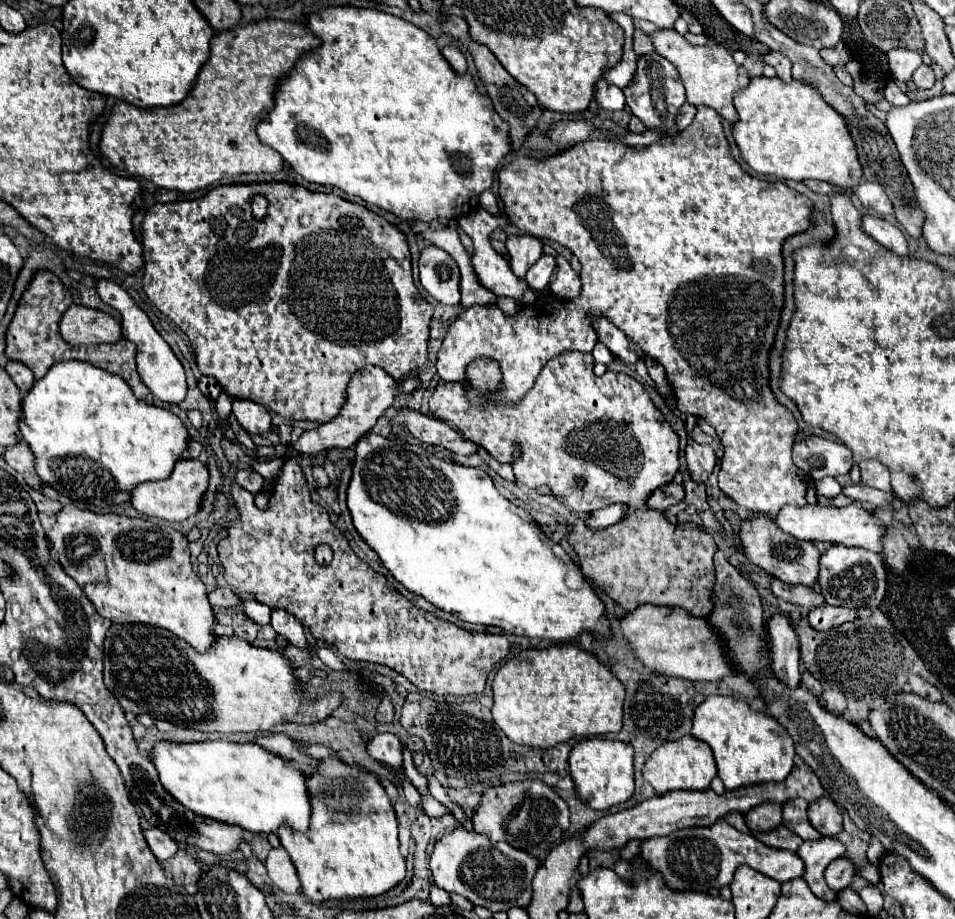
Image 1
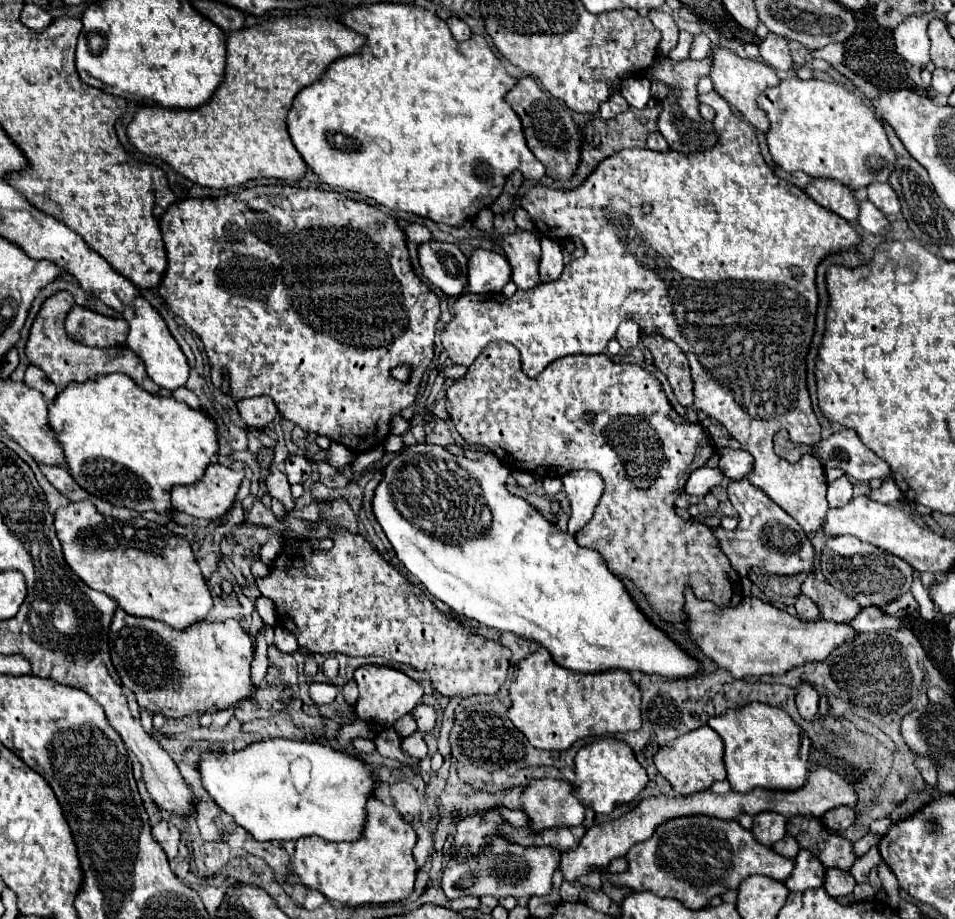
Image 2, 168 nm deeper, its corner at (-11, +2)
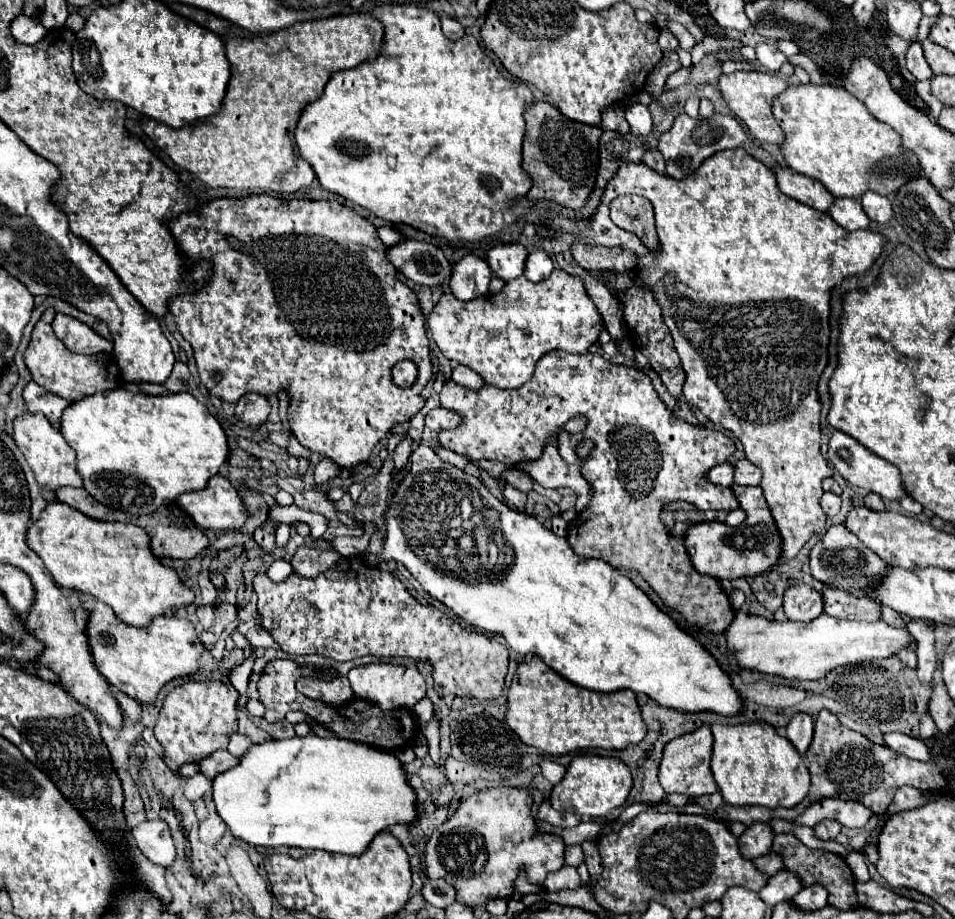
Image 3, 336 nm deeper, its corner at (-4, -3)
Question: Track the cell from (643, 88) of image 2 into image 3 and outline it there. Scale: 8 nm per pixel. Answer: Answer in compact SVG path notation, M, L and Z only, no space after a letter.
M641 103L627 105L627 107L625 107L625 119L629 121L631 131L633 131L633 133L637 133L637 135L647 135L647 133L653 129L649 109L647 109L647 107L643 107Z

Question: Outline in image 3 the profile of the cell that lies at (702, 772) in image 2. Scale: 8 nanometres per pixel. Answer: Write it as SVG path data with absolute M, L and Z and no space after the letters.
M707 725L699 727L693 733L687 733L685 737L677 737L675 741L669 741L663 749L663 759L659 765L659 783L665 789L665 793L685 793L693 797L715 793L717 783L713 781L713 773L709 765L711 751L713 751L713 735Z

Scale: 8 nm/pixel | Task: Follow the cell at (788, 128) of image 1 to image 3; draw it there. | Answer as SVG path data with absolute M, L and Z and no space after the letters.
M811 83L787 87L773 99L773 115L785 133L785 141L779 147L787 165L801 175L821 181L833 197L859 199L865 191L889 197L903 183L921 175L917 157L903 151L899 135L877 121L843 87Z

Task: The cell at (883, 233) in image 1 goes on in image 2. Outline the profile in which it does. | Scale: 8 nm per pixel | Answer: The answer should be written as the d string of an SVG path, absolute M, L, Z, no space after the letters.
M858 202L858 224L862 224L864 230L872 232L872 234L888 234L890 232L890 224L886 220L886 216L870 202Z

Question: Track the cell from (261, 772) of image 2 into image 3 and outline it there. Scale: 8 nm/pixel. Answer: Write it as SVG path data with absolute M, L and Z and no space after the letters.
M309 735L309 737L293 737L293 739L269 739L261 745L251 745L249 751L239 759L239 765L235 765L233 769L225 771L225 773L219 773L215 779L213 779L213 801L215 801L215 807L217 807L217 813L221 815L221 819L227 823L227 827L231 829L231 833L253 845L253 847L301 847L301 849L321 849L321 851L329 851L329 853L345 853L345 855L361 855L367 845L371 843L371 839L379 833L379 831L385 831L389 829L391 825L395 823L411 823L415 821L415 815L417 815L417 801L415 801L415 793L413 789L409 787L407 779L405 779L405 771L403 771L403 765L399 763L399 759L389 753L389 751L381 751L381 749L375 749L367 743L357 743L357 741L347 741L347 739L339 739L339 737L333 737L333 739L323 739L323 737L317 737L317 735Z

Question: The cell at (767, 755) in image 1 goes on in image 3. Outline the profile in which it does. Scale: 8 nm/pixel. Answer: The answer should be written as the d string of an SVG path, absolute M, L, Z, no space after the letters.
M751 721L741 725L711 725L715 743L711 769L725 803L761 805L761 807L795 807L809 791L809 769L803 755L781 737L773 725Z

